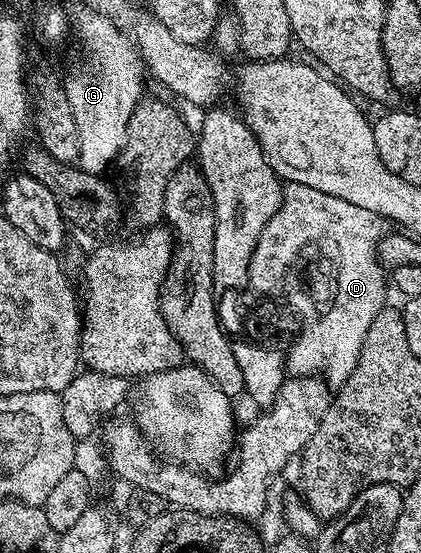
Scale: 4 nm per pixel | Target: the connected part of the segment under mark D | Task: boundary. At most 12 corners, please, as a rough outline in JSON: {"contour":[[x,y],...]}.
{"contour":[[284,184],[247,283],[301,318],[290,376],[351,377],[386,220]]}

